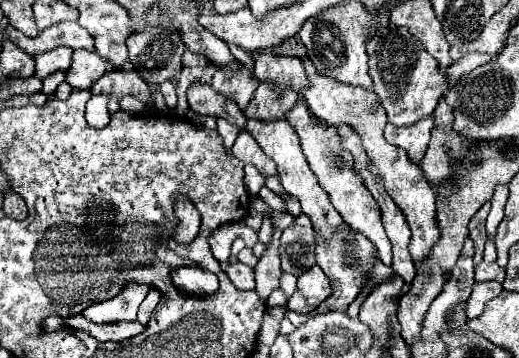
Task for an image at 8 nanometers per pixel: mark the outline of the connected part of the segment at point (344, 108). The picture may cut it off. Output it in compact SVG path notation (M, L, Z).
M301 57L301 63L305 69L307 81L309 81L309 85L301 89L301 95L305 97L311 113L317 115L321 121L327 121L333 125L349 123L361 135L365 153L371 159L373 173L377 173L383 179L387 193L393 197L397 207L403 211L403 215L411 227L413 235L411 235L409 251L411 251L411 257L415 259L415 265L419 269L419 261L425 259L425 253L429 253L429 249L437 243L437 237L439 237L439 229L435 225L435 189L431 189L431 185L427 183L419 165L415 165L405 155L403 149L393 147L391 143L385 141L383 129L387 123L387 115L385 115L385 109L383 109L379 97L373 91L367 91L363 87L353 87L353 85L341 83L333 77L321 75L309 57Z

